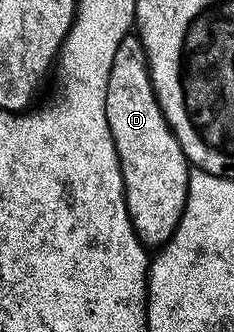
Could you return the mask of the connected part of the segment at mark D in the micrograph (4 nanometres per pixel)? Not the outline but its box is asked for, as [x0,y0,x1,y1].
[107,35,193,246]

